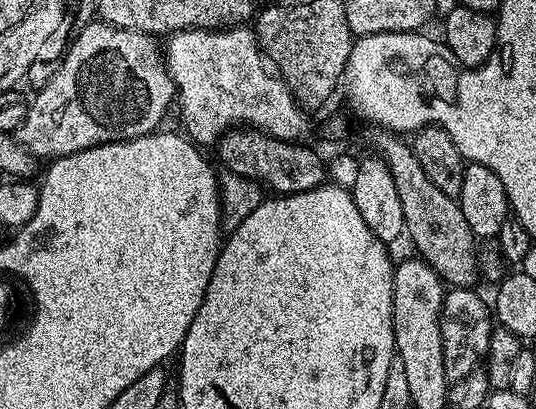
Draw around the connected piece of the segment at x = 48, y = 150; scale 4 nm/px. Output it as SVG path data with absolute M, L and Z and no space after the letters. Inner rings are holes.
M91 22L87 24L85 28L81 29L69 41L68 47L61 57L56 74L52 74L50 81L33 93L34 101L32 99L29 101L24 122L18 127L16 133L17 141L37 158L44 158L44 156L57 158L67 156L73 152L79 152L80 150L95 148L97 144L115 144L121 140L134 140L138 136L146 136L150 132L155 131L161 125L158 123L165 118L166 111L169 108L171 111L172 105L176 100L176 93L174 91L174 79L170 76L170 70L167 68L163 53L160 51L160 44L157 44L154 40L157 39L153 35L145 32L134 32L131 28L113 28L105 22Z

